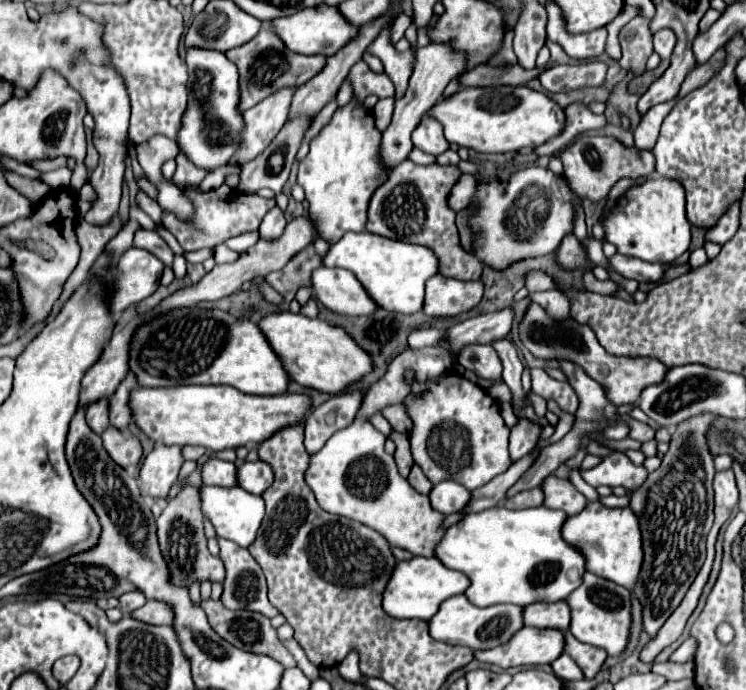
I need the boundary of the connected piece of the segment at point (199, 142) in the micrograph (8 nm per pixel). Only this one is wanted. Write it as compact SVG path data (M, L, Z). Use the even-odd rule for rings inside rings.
M191 48L187 50L185 62L189 70L187 108L183 114L183 128L179 128L177 146L193 166L213 170L229 164L239 150L243 132L243 114L239 112L239 74L235 64L215 50Z

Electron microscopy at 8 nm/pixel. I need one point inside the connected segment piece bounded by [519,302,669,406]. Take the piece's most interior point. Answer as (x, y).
(624, 378)

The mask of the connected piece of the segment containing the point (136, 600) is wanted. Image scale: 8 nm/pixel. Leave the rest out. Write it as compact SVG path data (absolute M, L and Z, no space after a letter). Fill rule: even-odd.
M127 592L127 594L123 594L121 598L119 598L119 602L121 602L121 612L123 614L131 614L133 610L137 610L137 608L141 608L145 602L147 602L147 598L141 594L141 592Z

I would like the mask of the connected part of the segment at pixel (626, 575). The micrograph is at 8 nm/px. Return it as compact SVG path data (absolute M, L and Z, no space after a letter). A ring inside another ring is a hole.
M587 502L583 512L569 516L563 524L561 536L567 544L585 556L585 568L601 578L633 588L641 570L641 532L631 508L607 508L601 502Z

